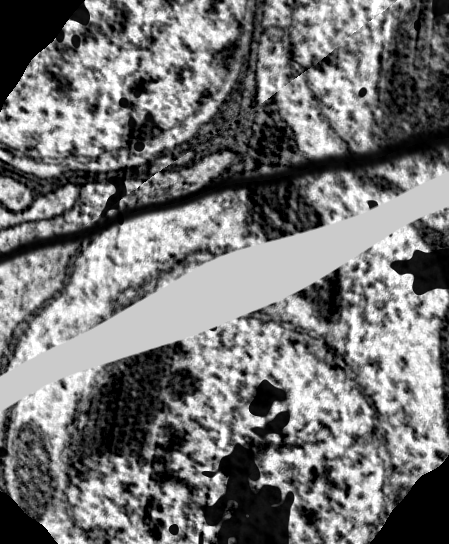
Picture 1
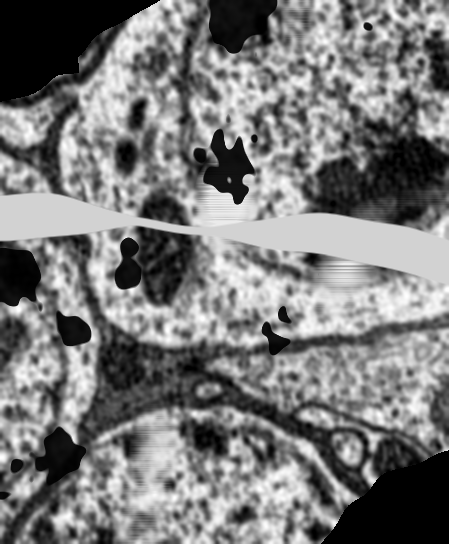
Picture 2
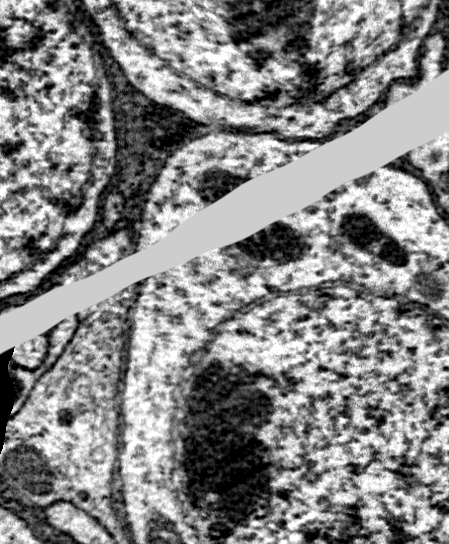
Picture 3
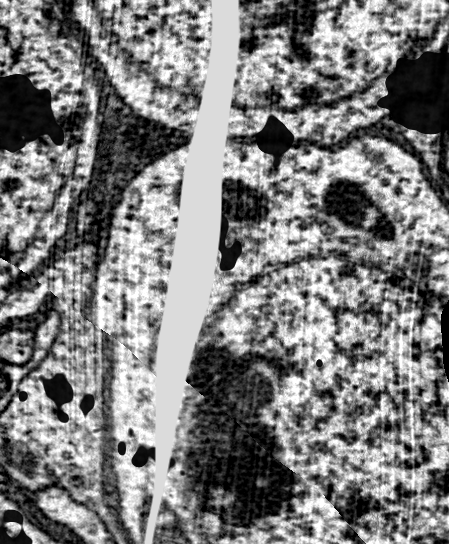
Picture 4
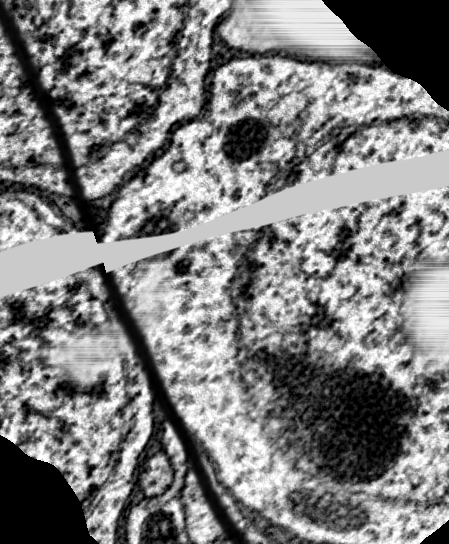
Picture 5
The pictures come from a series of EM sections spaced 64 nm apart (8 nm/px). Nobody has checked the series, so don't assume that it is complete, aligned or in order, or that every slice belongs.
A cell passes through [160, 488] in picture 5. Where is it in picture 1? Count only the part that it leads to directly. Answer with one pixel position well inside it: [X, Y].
[9, 192]

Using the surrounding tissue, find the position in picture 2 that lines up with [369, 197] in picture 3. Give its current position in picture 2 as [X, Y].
[92, 154]

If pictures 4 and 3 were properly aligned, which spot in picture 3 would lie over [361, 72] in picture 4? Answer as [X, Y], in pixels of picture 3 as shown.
[349, 68]

